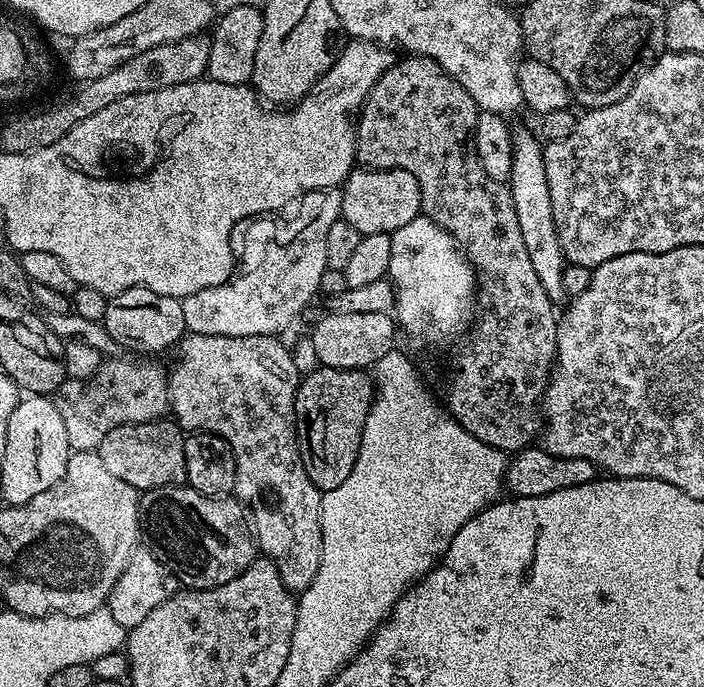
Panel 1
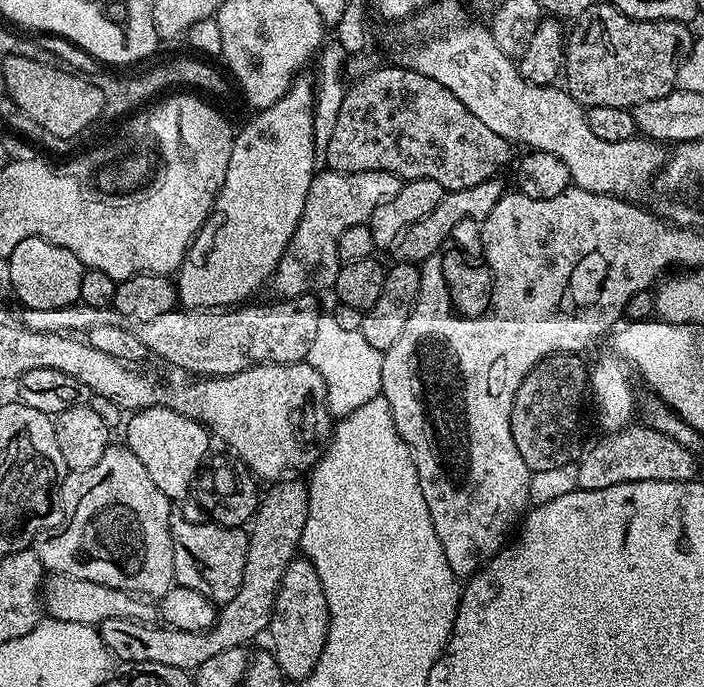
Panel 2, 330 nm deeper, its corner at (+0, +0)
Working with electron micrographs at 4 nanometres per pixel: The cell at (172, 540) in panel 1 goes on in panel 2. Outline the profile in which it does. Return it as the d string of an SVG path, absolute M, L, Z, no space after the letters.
M180 514L173 515L170 521L175 583L182 588L198 590L198 594L213 604L223 606L238 594L238 586L242 586L248 533L244 528L227 528L215 522L203 523L187 520Z

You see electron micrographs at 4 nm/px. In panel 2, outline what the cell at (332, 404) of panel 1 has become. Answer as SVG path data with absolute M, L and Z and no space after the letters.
M285 478L275 481L269 488L272 489L261 495L260 507L247 529L248 549L242 586L238 586L238 594L217 611L215 627L204 632L191 632L167 626L155 628L152 622L110 618L110 622L102 622L98 626L98 631L102 642L117 661L125 660L133 666L158 662L162 666L195 670L206 662L206 658L222 654L222 650L251 645L255 636L269 631L282 574L286 574L286 566L290 566L290 562L298 556L308 513L308 486L303 479Z

